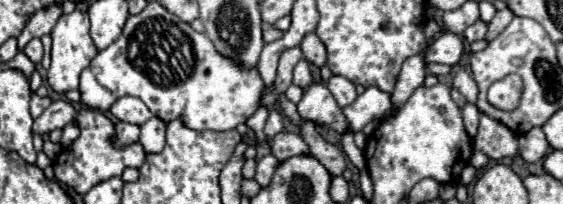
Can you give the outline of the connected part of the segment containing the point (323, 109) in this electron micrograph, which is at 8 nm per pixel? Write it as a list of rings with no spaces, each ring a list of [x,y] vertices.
[[[310,84],[298,102],[298,112],[302,118],[312,120],[316,124],[324,124],[340,134],[350,132],[348,120],[342,114],[342,108],[336,104],[332,92],[324,84]]]

